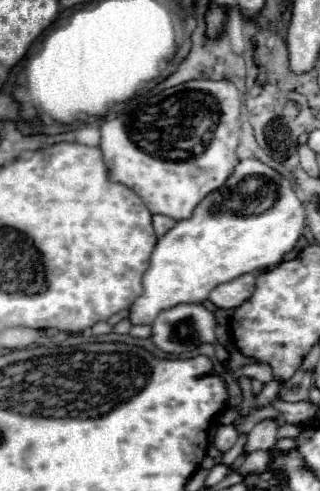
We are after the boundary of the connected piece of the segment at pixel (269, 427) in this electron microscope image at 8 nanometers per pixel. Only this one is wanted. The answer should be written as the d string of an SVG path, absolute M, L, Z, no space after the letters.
M264 419L260 421L250 433L248 433L248 443L246 451L252 453L256 449L270 449L276 443L276 433L278 433L278 421L276 419Z

